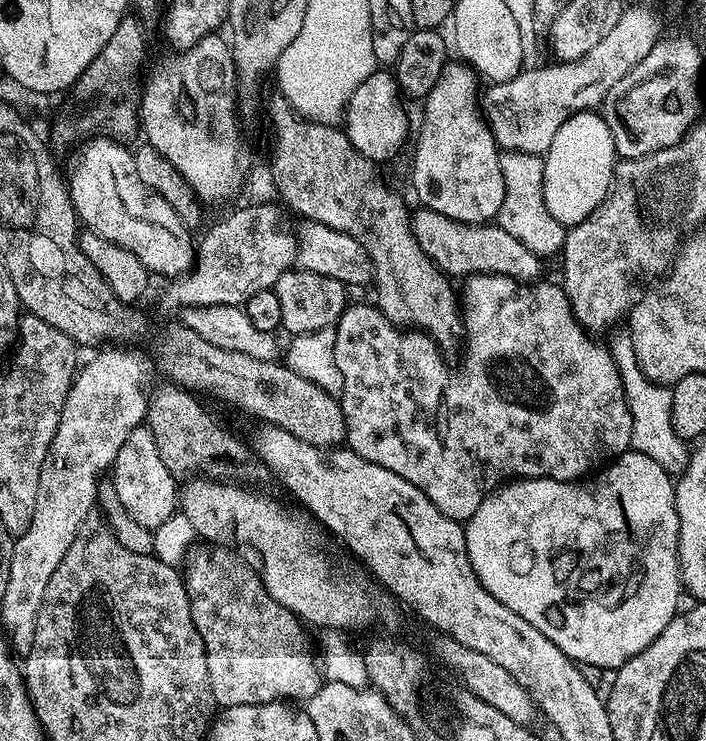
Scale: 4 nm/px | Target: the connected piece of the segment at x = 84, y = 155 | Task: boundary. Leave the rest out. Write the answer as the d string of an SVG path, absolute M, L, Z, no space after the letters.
M92 138L84 146L85 148L77 154L72 169L66 172L68 197L72 199L77 221L87 231L130 250L130 254L134 254L134 258L138 258L138 262L142 262L142 266L146 266L153 277L175 278L190 271L196 258L193 233L182 222L182 218L174 214L170 202L166 202L166 198L150 190L146 182L138 178L135 155L131 151L127 152L123 143L111 138Z

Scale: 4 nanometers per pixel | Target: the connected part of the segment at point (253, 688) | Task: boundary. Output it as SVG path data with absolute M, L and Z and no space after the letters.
M196 546L191 549L190 555L186 560L186 567L183 569L182 575L184 585L188 591L188 597L192 600L192 617L194 618L194 626L198 630L198 634L204 643L206 650L206 666L210 674L210 690L214 694L217 705L221 709L233 708L234 706L250 706L251 704L275 704L277 702L307 702L311 696L318 694L322 683L322 668L312 657L312 652L308 649L308 640L304 637L306 631L305 625L290 610L286 610L286 606L282 606L278 602L274 602L274 598L270 598L270 594L264 588L264 582L260 579L260 573L255 567L252 568L244 560L239 560L234 553L228 552L224 546Z

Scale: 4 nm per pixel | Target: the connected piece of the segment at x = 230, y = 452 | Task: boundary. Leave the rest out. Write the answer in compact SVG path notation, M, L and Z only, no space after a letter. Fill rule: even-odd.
M164 382L148 398L146 427L158 442L158 454L166 462L166 470L177 478L207 478L231 482L241 486L256 486L270 480L266 465L260 461L247 443L232 432L227 432L199 404L187 388ZM184 476L184 477L183 477Z

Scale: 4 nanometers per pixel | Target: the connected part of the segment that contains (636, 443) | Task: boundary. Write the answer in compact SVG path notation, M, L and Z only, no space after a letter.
M624 334L624 336L614 337L612 344L610 343L610 351L612 357L616 359L632 415L631 451L641 452L654 458L654 462L658 462L658 466L662 466L662 470L666 470L669 476L679 477L688 466L690 448L686 441L675 432L674 426L671 424L671 387L654 384L646 378L646 374L642 374L642 370L638 366L638 358L632 349L631 335Z

